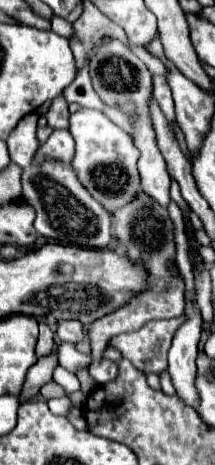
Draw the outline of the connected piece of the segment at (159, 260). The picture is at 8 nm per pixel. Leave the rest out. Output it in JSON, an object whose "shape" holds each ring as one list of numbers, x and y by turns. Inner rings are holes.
{"shape":[[139,191,133,201,115,209,111,215,115,221,113,233,115,233,117,241,125,247,127,259,133,263,143,263,147,277,145,277,145,291,139,291,127,303,123,303,117,311,105,315,103,319,97,319,95,323,91,323,87,327,89,343,91,343,89,373,99,385,113,381,119,373,119,363,103,357,103,351,109,345,109,339,115,335,121,335,121,333,137,331,147,321,153,321,153,319,179,317,181,307,183,307,183,293,185,293,183,275,175,263,175,235,173,235,173,221,169,217,167,207,159,205,145,191]]}

